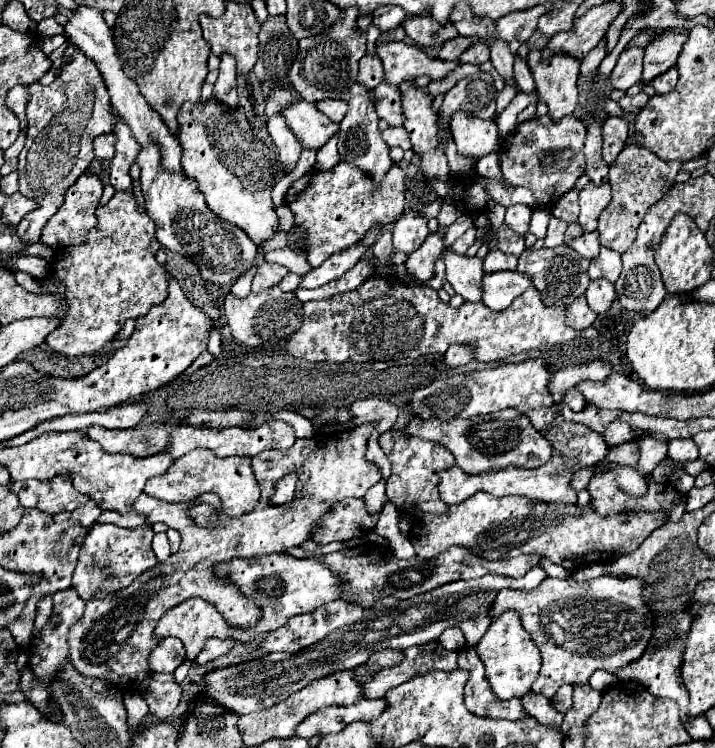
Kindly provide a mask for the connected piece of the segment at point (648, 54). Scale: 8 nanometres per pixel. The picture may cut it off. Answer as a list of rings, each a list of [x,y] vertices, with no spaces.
[[[665,32],[663,36],[655,38],[645,48],[641,82],[651,82],[655,76],[659,76],[659,74],[667,72],[671,66],[675,66],[677,56],[685,42],[687,42],[687,32]]]

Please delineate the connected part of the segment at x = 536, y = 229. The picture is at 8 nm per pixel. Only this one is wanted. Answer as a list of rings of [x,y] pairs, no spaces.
[[[535,210],[533,216],[531,216],[531,228],[529,228],[529,232],[535,234],[537,238],[545,238],[549,218],[551,218],[549,210]]]

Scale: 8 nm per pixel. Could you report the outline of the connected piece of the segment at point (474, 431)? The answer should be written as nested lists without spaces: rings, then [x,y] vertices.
[[[507,408],[495,414],[487,416],[473,416],[469,420],[451,420],[451,422],[439,422],[439,420],[421,420],[411,418],[407,424],[407,434],[433,440],[443,444],[453,456],[457,466],[467,474],[483,474],[483,472],[497,472],[507,466],[515,468],[537,468],[551,460],[553,448],[551,442],[545,440],[529,422],[527,416],[521,412]]]

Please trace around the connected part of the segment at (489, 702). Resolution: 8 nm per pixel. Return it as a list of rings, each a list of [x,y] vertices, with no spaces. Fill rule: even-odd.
[[[467,646],[459,650],[459,668],[469,672],[469,680],[465,684],[465,706],[471,714],[475,716],[487,716],[495,720],[523,720],[529,714],[523,710],[521,700],[507,700],[501,702],[497,696],[491,692],[491,686],[485,678],[485,666],[481,658],[477,656],[475,648]]]

